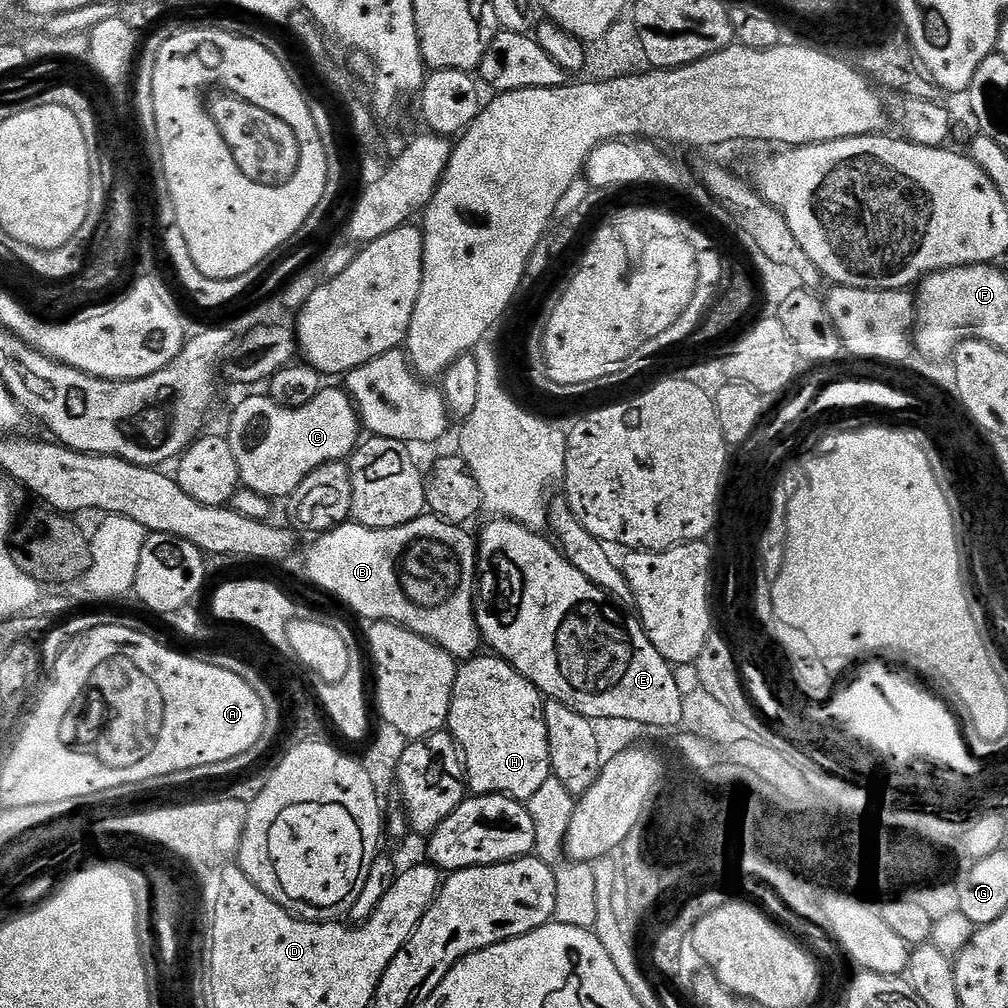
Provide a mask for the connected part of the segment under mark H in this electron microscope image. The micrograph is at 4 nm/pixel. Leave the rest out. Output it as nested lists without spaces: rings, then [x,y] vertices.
[[[495,654],[477,655],[461,663],[456,669],[456,681],[448,701],[447,731],[451,732],[460,747],[466,784],[477,796],[511,796],[527,802],[538,793],[542,784],[553,775],[550,760],[550,742],[544,713],[545,697],[518,670]]]

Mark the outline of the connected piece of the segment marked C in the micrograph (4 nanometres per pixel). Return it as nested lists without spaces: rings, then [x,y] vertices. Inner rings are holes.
[[[321,387],[313,400],[301,403],[301,408],[287,408],[284,404],[275,404],[271,395],[248,396],[232,412],[232,421],[228,424],[226,435],[230,442],[230,450],[234,450],[234,462],[238,462],[240,483],[245,488],[257,492],[260,496],[277,498],[291,497],[298,486],[310,473],[318,470],[318,466],[329,464],[335,460],[344,462],[351,457],[361,443],[362,421],[356,411],[351,396],[343,387]]]

